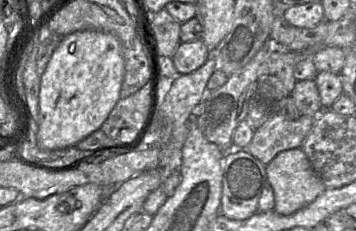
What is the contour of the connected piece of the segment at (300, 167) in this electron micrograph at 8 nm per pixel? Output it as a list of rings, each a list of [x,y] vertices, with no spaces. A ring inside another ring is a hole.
[[[301,148],[278,153],[266,165],[266,175],[274,193],[274,211],[281,215],[291,215],[309,205],[326,189]]]

